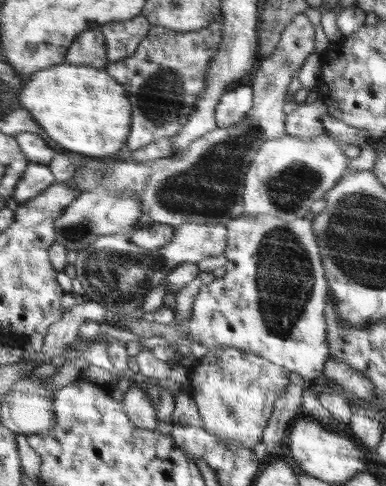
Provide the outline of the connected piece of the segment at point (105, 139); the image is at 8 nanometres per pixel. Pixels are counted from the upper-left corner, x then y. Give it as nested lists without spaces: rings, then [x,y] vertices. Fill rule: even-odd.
[[[64,63],[34,74],[18,92],[17,108],[25,108],[34,122],[49,136],[58,149],[72,151],[82,156],[113,159],[124,153],[131,125],[131,104],[123,83],[110,77],[103,69]]]

